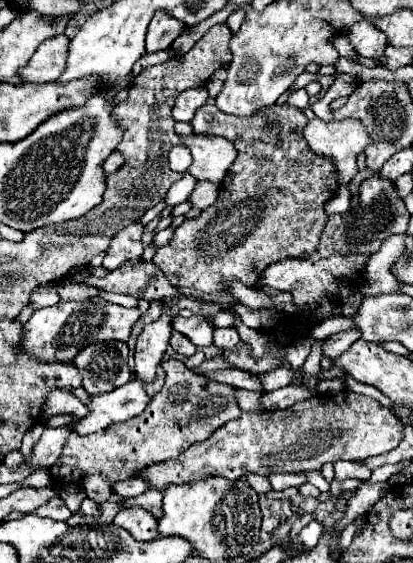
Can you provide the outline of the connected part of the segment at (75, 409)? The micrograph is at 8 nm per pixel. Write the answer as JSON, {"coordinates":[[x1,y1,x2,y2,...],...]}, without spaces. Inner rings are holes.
{"coordinates":[[54,390,54,392,50,392,48,402,44,406,44,420,52,418,56,414,72,414,76,418,84,418,88,414,88,408,72,392]]}

